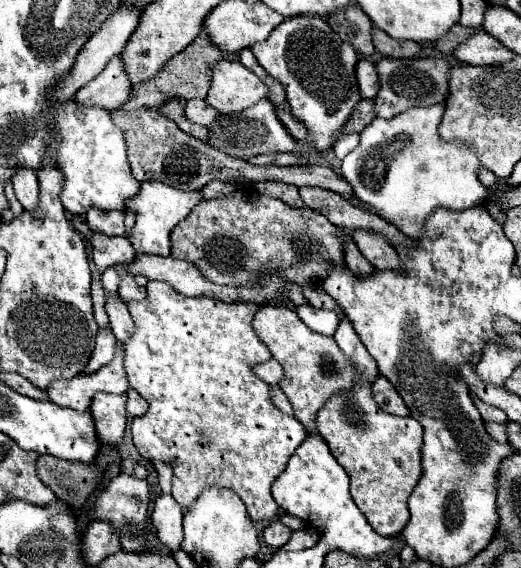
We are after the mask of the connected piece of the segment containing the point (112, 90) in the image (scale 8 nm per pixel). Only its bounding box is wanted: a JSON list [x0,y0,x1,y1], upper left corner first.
[74,56,132,110]

